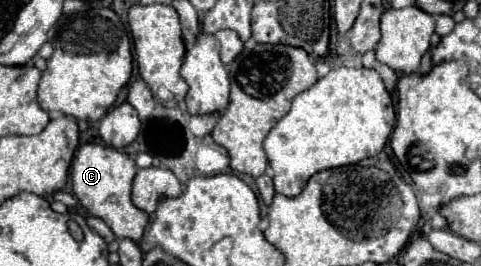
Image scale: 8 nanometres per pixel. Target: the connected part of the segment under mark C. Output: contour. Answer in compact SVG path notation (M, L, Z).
M81 144L70 164L72 193L78 202L92 214L106 222L112 228L118 240L128 238L136 244L142 242L142 236L150 224L150 216L136 208L132 202L132 182L136 176L136 164L128 160L120 150L104 148L100 144Z

